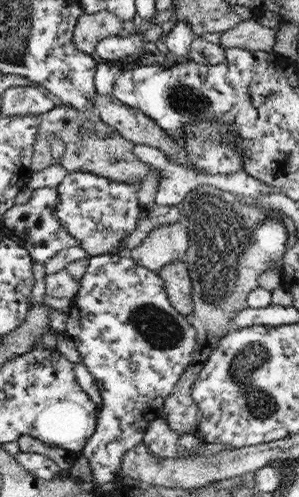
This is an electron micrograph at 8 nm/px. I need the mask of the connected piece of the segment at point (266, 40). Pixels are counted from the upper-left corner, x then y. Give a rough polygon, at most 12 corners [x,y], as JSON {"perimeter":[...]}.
{"perimeter":[[256,16],[221,32],[223,48],[272,52],[275,29]]}

